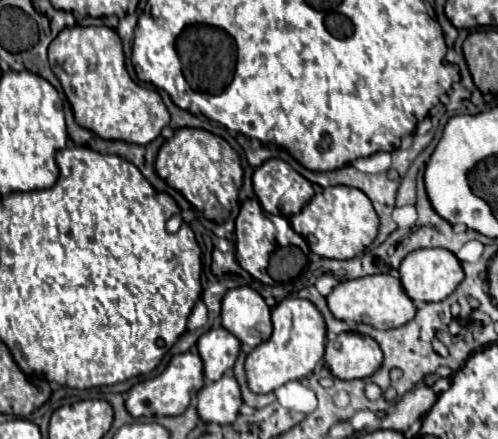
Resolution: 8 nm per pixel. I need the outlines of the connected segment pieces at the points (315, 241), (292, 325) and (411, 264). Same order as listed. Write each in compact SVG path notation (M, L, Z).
M329 186L315 194L313 200L309 200L309 204L291 218L291 226L295 232L305 236L311 252L323 258L349 260L371 246L377 236L379 218L365 192L351 186Z
M287 298L279 302L271 312L271 322L273 322L271 338L259 344L257 348L253 348L253 352L245 360L249 390L257 394L273 392L285 382L301 380L309 376L315 370L315 366L323 360L323 352L325 352L327 328L321 314L317 312L317 308L313 308L313 304L309 304L309 300Z
M421 248L411 252L409 256L403 258L399 266L399 280L405 290L405 294L415 302L439 302L445 300L465 278L461 262L453 252L445 252L445 248Z

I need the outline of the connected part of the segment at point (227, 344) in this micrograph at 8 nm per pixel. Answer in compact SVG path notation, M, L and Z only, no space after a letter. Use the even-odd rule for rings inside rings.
M215 328L205 332L197 340L197 350L203 360L203 374L207 380L219 380L229 368L233 368L241 344L225 328Z

